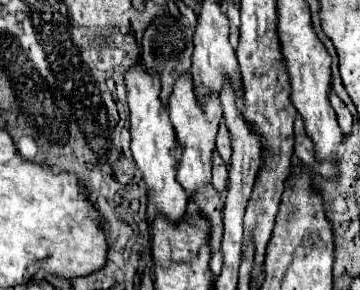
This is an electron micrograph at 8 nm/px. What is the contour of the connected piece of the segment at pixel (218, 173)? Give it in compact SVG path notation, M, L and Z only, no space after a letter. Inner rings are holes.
M212 152L212 184L218 192L222 192L222 188L226 188L226 178L228 178L228 170L222 164L222 158L218 156L218 152Z

